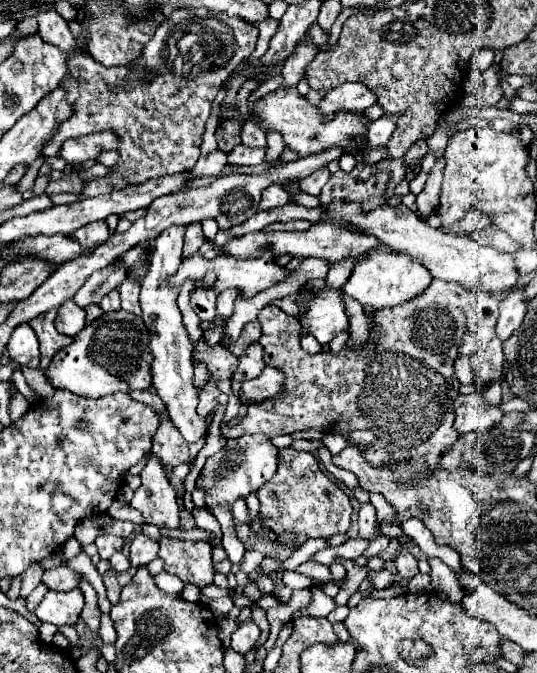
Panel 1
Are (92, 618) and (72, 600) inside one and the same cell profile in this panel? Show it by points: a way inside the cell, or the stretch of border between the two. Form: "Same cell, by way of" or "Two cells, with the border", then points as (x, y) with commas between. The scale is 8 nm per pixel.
Two cells, with the border (78, 587), (82, 591), (82, 594), (84, 595), (84, 607), (82, 613), (80, 614), (80, 617)

